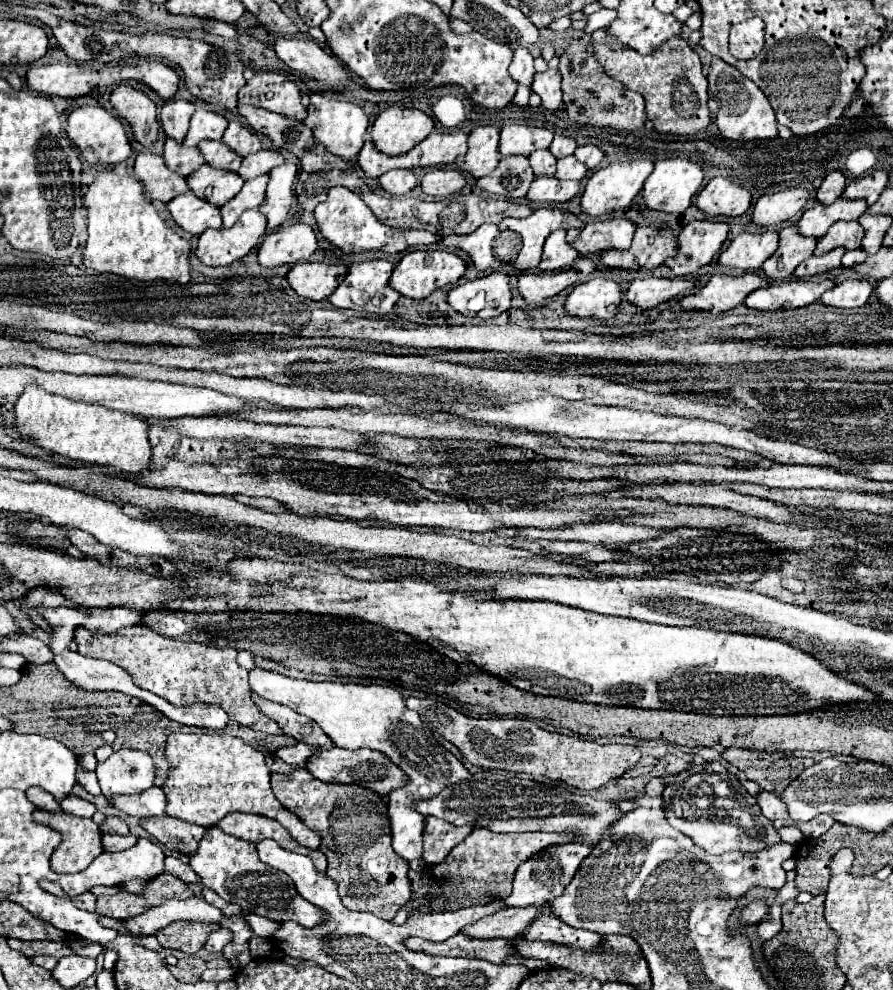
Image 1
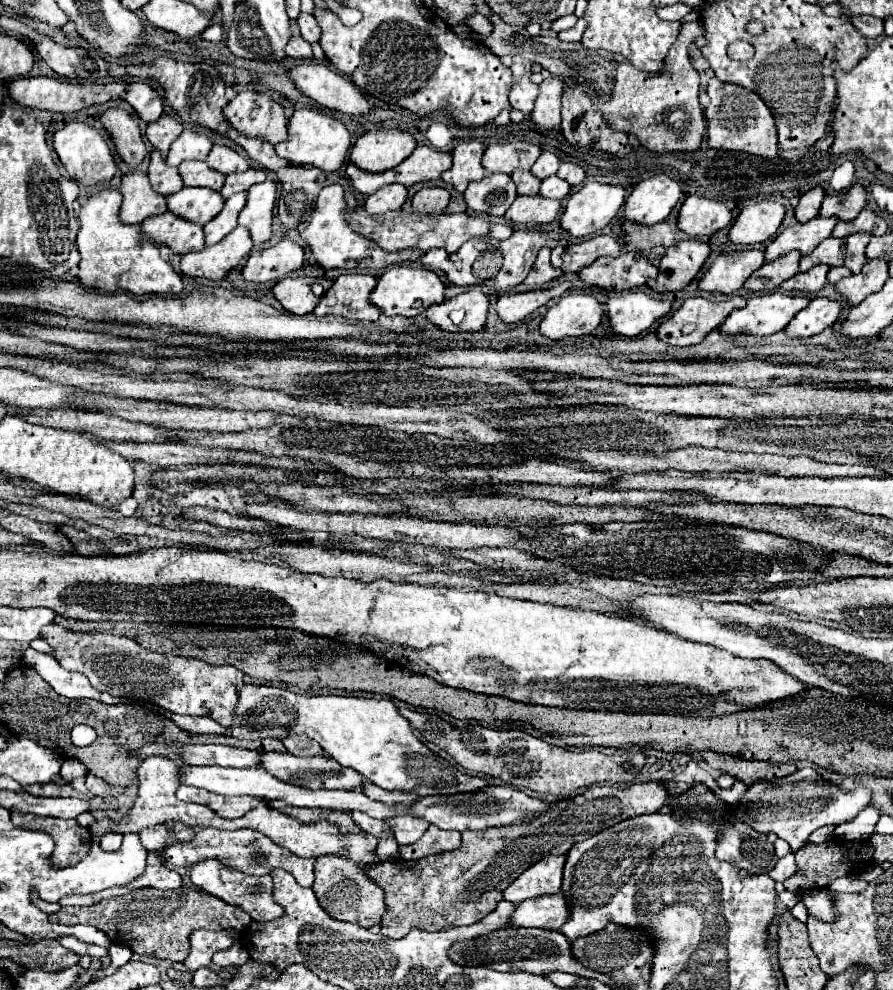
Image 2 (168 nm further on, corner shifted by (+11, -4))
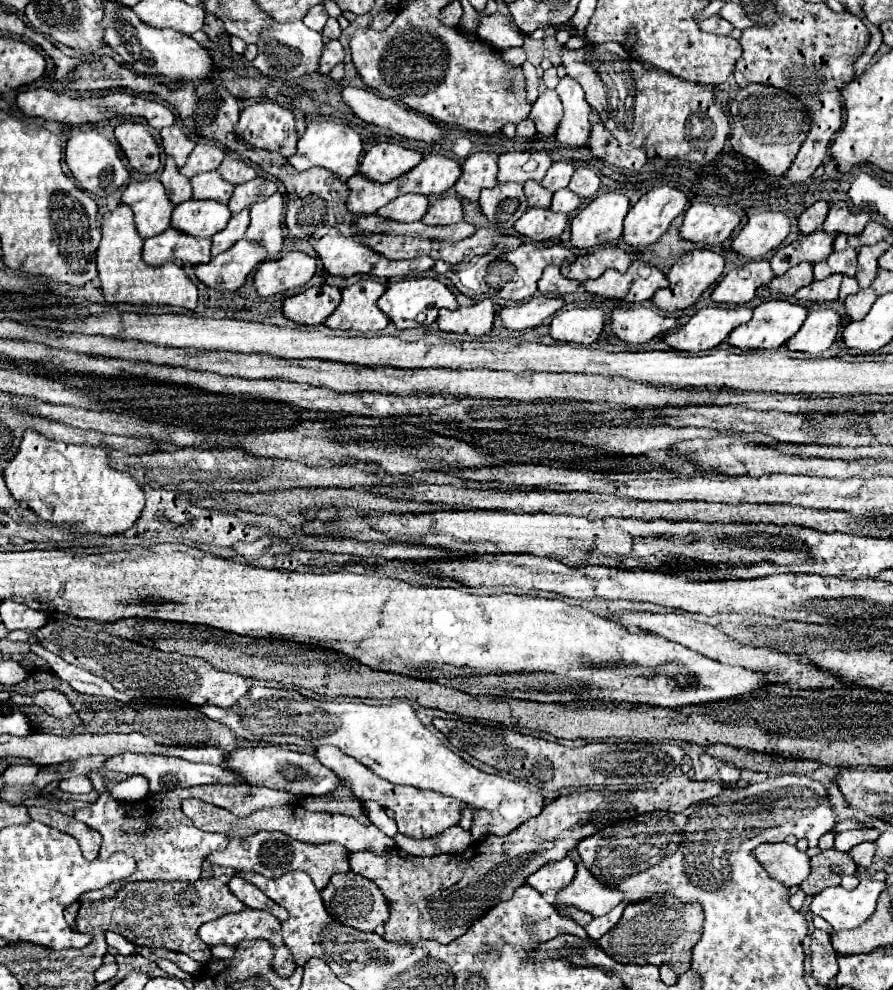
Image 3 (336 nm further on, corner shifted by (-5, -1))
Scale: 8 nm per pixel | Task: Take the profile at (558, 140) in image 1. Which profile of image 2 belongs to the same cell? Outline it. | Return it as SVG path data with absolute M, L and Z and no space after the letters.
M542 152L530 172L538 180L546 180L548 176L554 176L558 172L558 166L560 166L560 160L558 160L558 156L554 152Z

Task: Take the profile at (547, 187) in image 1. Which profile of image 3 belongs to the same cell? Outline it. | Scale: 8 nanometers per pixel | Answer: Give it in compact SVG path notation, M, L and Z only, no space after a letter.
M530 207L516 221L514 229L520 235L530 237L532 241L548 241L558 237L566 225L568 225L566 213L556 213L552 209L542 209L542 207Z

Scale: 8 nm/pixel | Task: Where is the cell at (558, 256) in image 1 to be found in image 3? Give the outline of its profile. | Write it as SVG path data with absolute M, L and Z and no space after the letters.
M548 265L544 269L544 275L542 279L538 281L538 291L540 293L574 293L578 289L578 281L572 281L572 279L566 279L562 273L560 273L560 267L556 265Z

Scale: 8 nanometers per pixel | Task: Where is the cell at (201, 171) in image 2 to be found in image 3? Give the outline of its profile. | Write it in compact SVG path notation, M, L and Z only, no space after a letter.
M216 169L194 175L192 189L194 189L194 199L216 199L220 203L228 203L234 191L234 187L228 181L224 181Z

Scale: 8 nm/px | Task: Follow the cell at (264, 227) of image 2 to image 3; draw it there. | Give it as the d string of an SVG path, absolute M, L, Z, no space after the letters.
M280 193L254 203L254 207L250 209L250 227L246 237L260 241L268 251L268 259L274 259L276 253L282 249L282 219L284 199Z

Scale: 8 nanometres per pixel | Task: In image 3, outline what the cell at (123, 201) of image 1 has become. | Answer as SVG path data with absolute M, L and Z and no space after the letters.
M120 203L102 219L102 239L96 251L98 275L102 281L102 293L108 303L132 303L132 305L178 305L194 309L198 301L198 289L184 273L182 267L174 263L164 263L152 267L142 259L144 239L136 231L134 213L130 205Z

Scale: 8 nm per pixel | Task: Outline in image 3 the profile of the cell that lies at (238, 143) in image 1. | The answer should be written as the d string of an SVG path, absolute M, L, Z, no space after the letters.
M230 155L224 157L224 161L220 163L218 171L220 171L220 175L222 175L226 181L230 181L232 185L250 181L250 179L254 179L254 177L260 175L260 171L258 171L256 167L244 163L242 159L234 159L234 157L230 157Z

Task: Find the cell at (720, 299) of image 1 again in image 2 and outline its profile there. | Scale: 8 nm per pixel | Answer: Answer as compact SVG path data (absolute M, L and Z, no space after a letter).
M728 296L726 300L714 304L706 298L688 298L678 312L666 318L658 330L658 340L672 346L694 346L700 344L708 332L720 328L732 310L746 304L744 296Z

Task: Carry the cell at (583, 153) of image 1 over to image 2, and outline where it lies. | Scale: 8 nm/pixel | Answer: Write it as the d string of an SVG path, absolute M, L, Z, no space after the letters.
M562 162L560 170L558 170L558 176L562 180L566 180L572 188L578 188L586 180L586 172L582 170L582 166L578 166L574 162Z

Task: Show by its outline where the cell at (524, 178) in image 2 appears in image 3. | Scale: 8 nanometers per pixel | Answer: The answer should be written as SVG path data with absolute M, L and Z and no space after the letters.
M526 181L524 193L528 199L528 207L548 207L552 201L552 193L542 187L540 181Z

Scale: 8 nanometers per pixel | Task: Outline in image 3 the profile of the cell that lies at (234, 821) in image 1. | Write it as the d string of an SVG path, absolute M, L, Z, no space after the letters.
M258 831L248 837L232 837L224 851L214 851L206 857L206 861L214 865L226 865L234 871L254 871L268 879L276 879L288 871L300 869L306 871L314 885L322 891L334 873L348 871L348 851L340 845L308 845L302 841L294 841L292 837L280 831Z

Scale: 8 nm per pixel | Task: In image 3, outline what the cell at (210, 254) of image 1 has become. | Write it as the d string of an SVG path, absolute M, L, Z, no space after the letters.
M240 239L228 251L196 267L196 277L216 291L236 291L248 273L266 259L266 249L258 241Z

